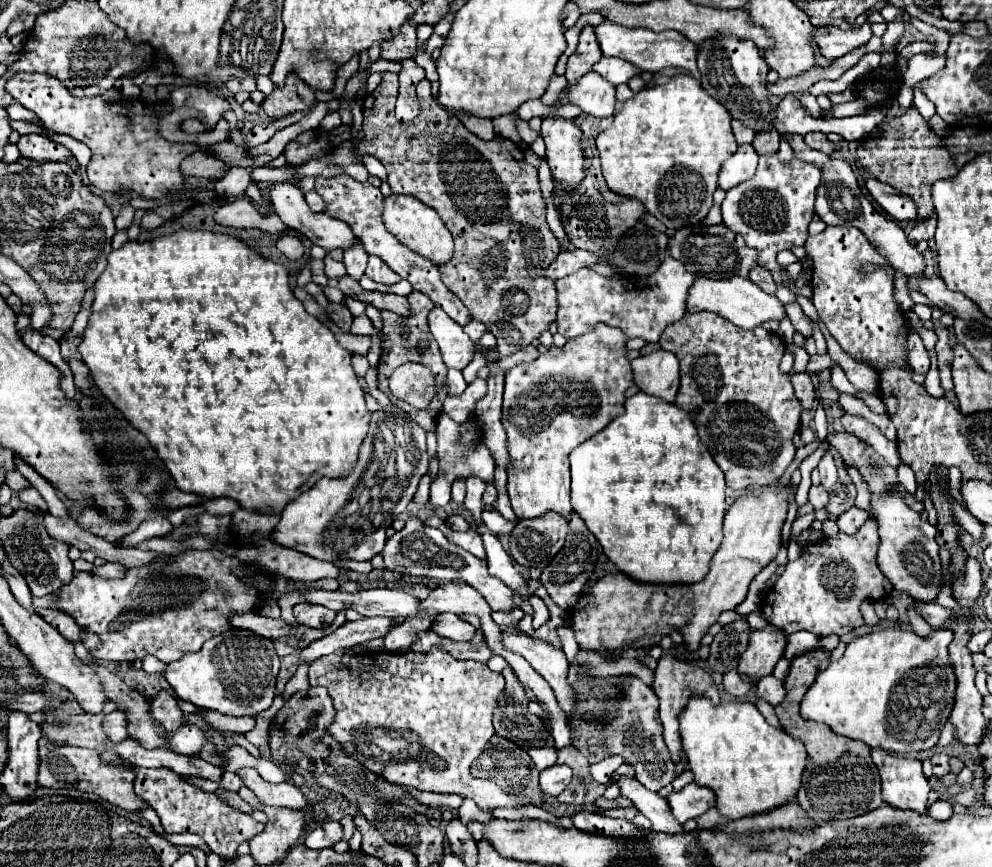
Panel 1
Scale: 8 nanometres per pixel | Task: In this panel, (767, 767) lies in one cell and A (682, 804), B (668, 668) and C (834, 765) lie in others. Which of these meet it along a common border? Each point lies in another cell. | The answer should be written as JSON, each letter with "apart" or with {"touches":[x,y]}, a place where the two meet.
{"A":{"touches":[707,787]},"B":{"touches":[684,707]},"C":{"touches":[806,756]}}

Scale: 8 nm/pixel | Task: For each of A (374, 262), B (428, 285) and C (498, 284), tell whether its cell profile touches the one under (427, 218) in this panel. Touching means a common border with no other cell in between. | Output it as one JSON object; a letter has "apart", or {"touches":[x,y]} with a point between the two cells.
{"A":"apart","B":{"touches":[401,241]},"C":{"touches":[439,217]}}

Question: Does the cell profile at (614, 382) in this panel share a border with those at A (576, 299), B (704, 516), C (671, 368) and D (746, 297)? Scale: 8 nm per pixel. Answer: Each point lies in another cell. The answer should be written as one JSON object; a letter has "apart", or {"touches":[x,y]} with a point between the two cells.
{"A":{"touches":[603,323]},"B":{"touches":[582,443]},"C":{"touches":[632,371]},"D":"apart"}

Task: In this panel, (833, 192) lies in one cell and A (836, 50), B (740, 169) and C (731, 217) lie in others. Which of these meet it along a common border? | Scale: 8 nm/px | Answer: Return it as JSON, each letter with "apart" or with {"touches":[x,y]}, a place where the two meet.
{"A":"apart","B":"apart","C":{"touches":[820,181]}}

